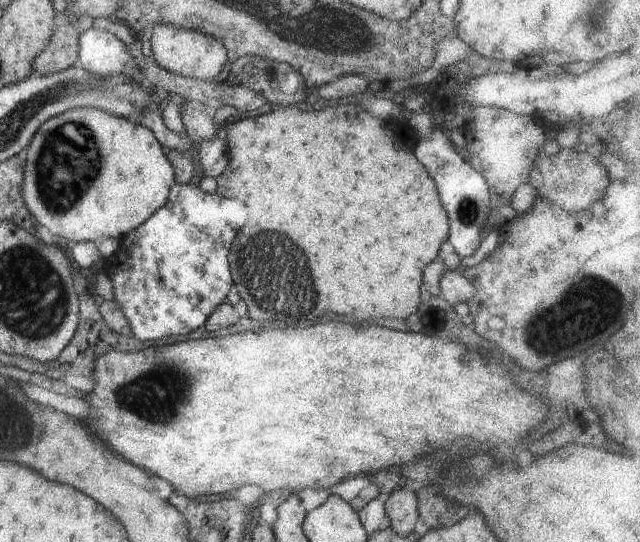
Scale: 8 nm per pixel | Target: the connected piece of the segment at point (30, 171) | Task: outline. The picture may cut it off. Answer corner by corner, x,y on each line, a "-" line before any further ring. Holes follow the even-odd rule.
75,108
50,117
38,127
23,154
25,159
23,170
21,171
20,199
24,203
24,209
33,217
34,224
38,223
40,226
45,227
52,235
63,239
66,246
76,242
94,242
99,238
110,237
112,239
119,239
122,235
126,235
130,229
134,229
140,223
144,223
150,215
154,214
154,211
157,211
166,203
170,187
174,183
173,170
165,157
165,151
160,147
150,129
143,127
135,120
117,117
96,108
-
76,165
96,165
96,167
90,167
86,171
86,175
84,175
82,169
80,171
76,169

